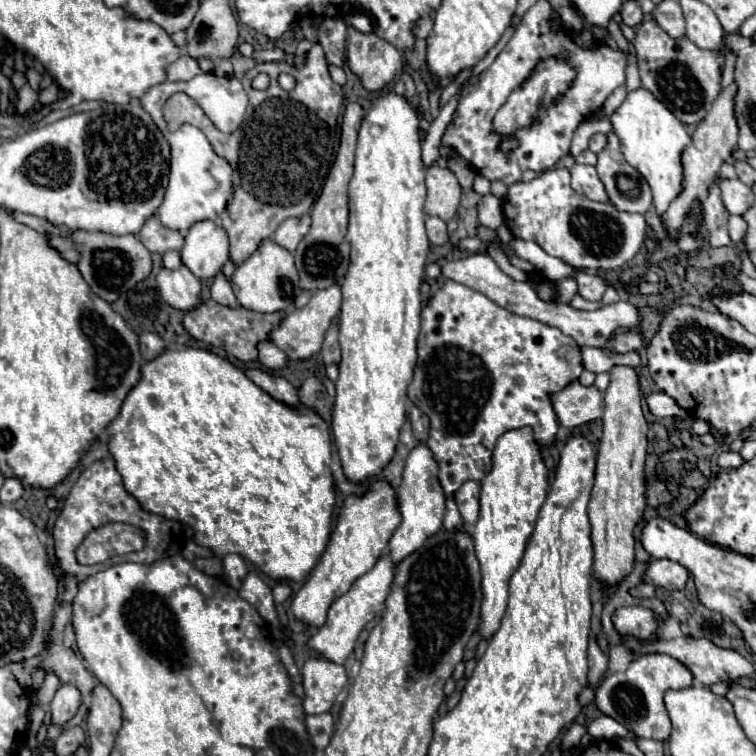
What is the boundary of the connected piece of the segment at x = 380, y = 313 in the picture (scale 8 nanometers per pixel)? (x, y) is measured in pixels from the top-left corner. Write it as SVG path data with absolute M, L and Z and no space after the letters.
M387 91L373 99L369 111L363 117L361 129L359 129L359 141L357 141L357 153L355 153L355 173L349 181L349 227L345 239L351 245L351 265L343 281L343 305L341 305L341 317L339 317L339 345L343 359L339 363L339 377L335 383L337 397L335 397L335 409L333 409L333 441L339 453L339 459L343 463L343 473L353 483L363 483L369 477L379 475L387 463L395 455L395 447L399 441L399 431L407 419L407 385L413 379L413 369L417 361L417 335L419 335L419 313L421 313L421 295L419 287L425 277L425 259L429 251L429 239L425 235L425 165L421 161L421 141L419 141L419 117L415 107L403 97L393 91Z

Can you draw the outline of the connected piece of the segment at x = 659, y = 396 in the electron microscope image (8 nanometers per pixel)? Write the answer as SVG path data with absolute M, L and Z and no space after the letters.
M657 391L657 393L651 393L647 395L647 405L649 405L649 411L651 415L655 417L687 417L689 413L685 409L681 409L669 395L665 395L663 391Z

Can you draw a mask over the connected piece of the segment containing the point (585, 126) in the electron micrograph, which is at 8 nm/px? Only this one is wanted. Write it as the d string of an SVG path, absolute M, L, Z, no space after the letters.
M591 119L591 121L583 121L583 123L577 127L575 135L573 135L573 141L571 141L571 155L577 157L579 153L583 153L583 151L587 149L587 143L589 143L591 135L595 135L595 133L599 133L599 131L601 131L601 133L613 131L611 121L609 121L609 119Z

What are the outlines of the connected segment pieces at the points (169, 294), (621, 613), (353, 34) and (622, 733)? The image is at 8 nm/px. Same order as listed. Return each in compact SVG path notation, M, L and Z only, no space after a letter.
M185 265L175 271L163 267L157 273L157 285L163 301L179 311L189 311L201 303L201 281Z
M643 605L633 607L619 607L613 617L613 627L621 635L633 635L637 639L651 639L663 619Z
M347 27L347 63L369 91L387 87L405 65L393 45L375 33L361 33L355 27Z
M599 715L595 721L589 723L587 733L595 739L615 739L615 737L623 737L623 739L631 739L631 731L625 729L621 723L617 723L615 719L607 717L607 715Z

